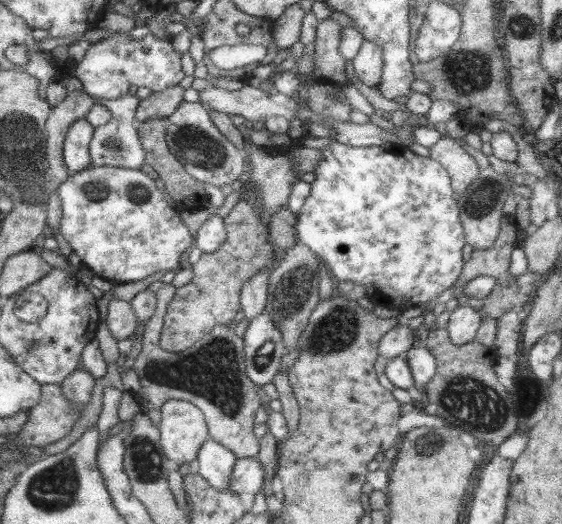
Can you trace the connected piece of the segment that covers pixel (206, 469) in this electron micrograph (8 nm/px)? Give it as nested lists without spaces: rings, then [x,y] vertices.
[[[210,438],[202,444],[196,458],[198,474],[216,490],[238,495],[230,489],[230,478],[237,460],[234,452]]]

